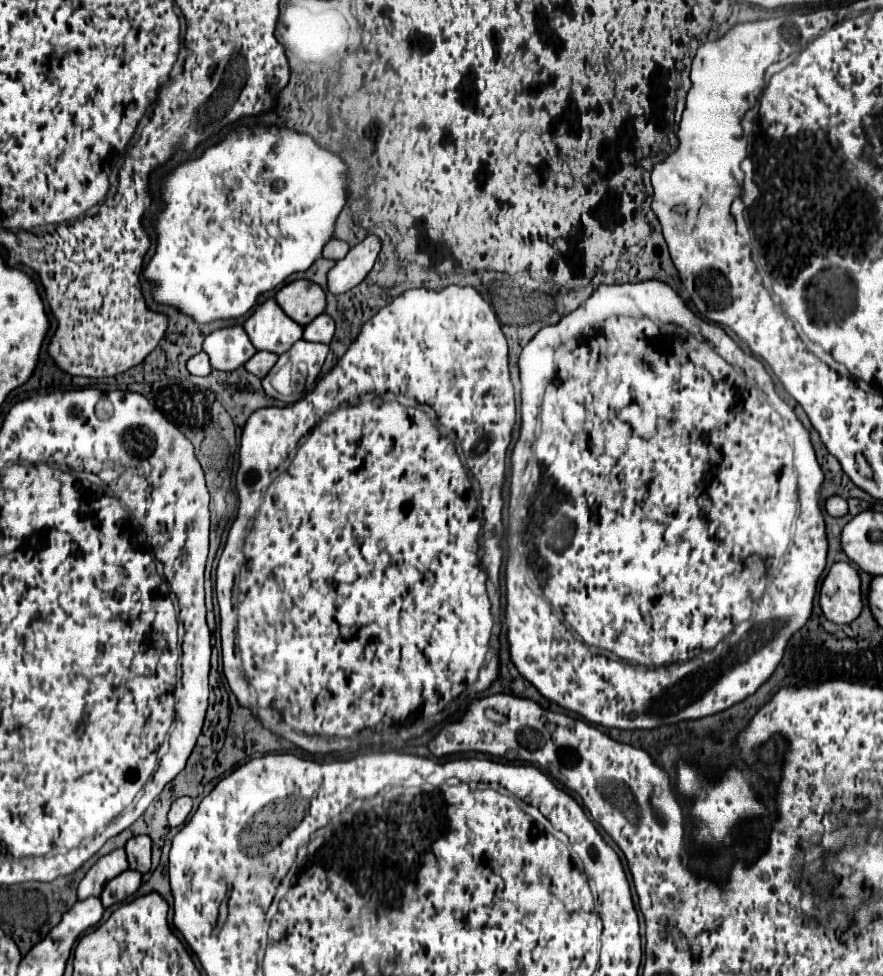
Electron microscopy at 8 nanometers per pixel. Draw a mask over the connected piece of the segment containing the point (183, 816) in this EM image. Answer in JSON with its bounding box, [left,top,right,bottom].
[168,797,192,827]

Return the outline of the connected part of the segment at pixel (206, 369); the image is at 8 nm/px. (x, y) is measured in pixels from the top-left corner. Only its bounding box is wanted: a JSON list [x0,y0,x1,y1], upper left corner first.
[188,351,212,377]

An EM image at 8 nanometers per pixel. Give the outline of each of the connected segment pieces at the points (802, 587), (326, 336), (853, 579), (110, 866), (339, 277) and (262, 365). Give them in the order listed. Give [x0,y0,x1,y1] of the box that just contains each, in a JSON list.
[[506,279,828,731],[304,315,334,343],[820,563,862,623],[78,849,128,899],[328,235,380,295],[244,351,278,377]]

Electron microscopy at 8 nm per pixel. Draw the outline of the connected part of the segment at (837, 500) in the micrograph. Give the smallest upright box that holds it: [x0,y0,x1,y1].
[826,497,848,517]

